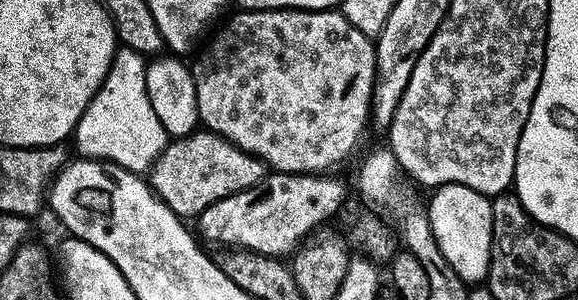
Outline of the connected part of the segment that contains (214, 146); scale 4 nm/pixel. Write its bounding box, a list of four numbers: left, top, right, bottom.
[149,131,269,218]

